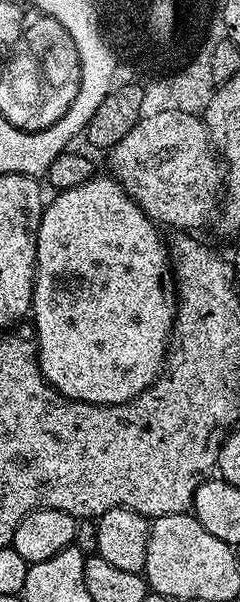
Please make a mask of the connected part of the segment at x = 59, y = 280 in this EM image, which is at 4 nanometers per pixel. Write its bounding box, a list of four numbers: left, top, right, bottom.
[30,175,170,405]

